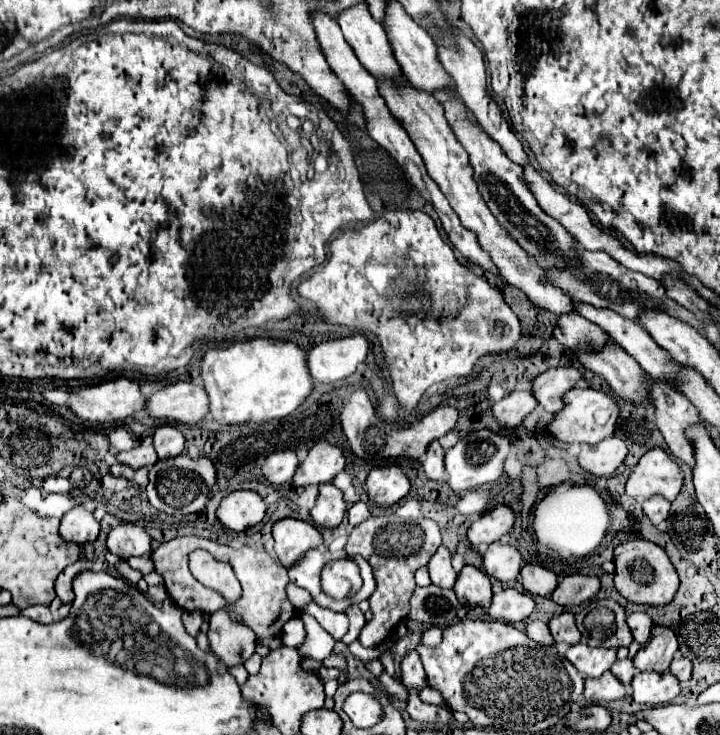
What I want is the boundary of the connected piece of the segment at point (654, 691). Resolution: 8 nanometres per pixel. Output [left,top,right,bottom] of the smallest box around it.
[632,671,680,707]

